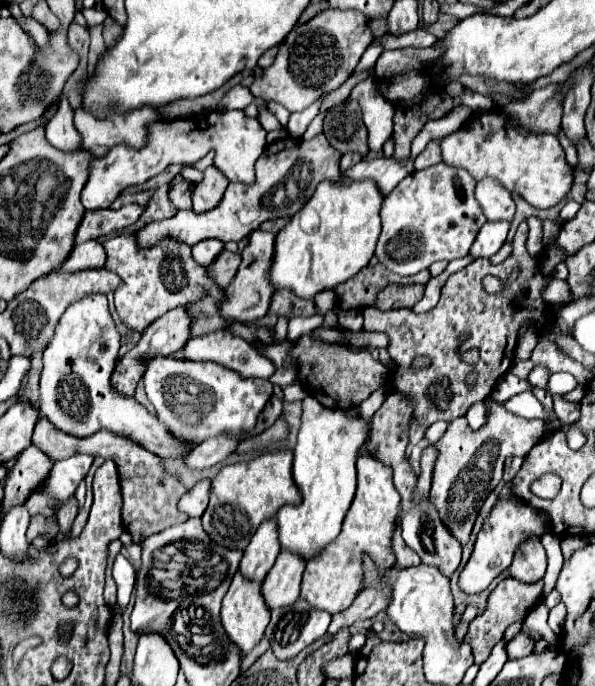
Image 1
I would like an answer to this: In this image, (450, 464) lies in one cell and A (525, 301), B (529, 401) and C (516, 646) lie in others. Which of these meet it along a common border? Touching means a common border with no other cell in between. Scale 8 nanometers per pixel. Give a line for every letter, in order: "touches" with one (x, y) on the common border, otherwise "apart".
A: touches (456, 418)
B: touches (522, 416)
C: apart

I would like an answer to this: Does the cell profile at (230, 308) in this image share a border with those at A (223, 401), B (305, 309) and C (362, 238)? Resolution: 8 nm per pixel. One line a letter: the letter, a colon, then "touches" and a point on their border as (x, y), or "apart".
A: apart
B: touches (270, 301)
C: touches (269, 265)

